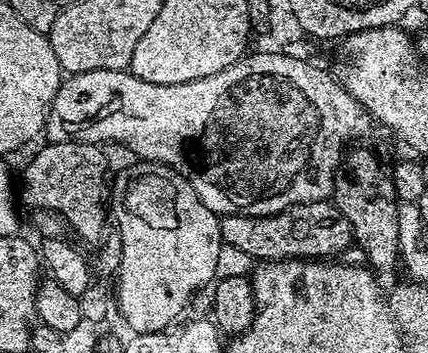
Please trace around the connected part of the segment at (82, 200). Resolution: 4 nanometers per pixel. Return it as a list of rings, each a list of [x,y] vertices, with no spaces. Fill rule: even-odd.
[[[46,143],[27,164],[19,198],[32,209],[50,210],[87,242],[98,243],[104,235],[109,200],[109,169],[100,145],[77,143]]]

